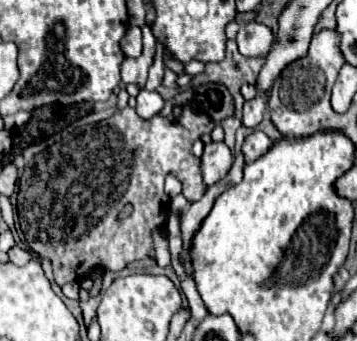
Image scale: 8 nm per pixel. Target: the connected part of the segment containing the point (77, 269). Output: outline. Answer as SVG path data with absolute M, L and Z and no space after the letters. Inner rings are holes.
M125 106L123 110L117 110L111 118L99 122L97 130L95 124L79 126L27 162L25 172L19 180L17 194L19 224L29 248L51 260L55 282L59 286L67 282L79 282L87 278L87 274L95 268L105 266L105 270L119 272L135 260L155 256L151 230L167 222L167 194L163 190L163 180L167 174L173 174L177 180L181 180L183 194L189 202L195 202L205 194L201 158L193 156L191 146L203 134L209 134L213 126L215 124L211 124L211 120L195 116L191 108L183 108L179 124L173 124L171 116L153 116L149 120L143 120L133 108ZM125 204L131 204L133 212L129 218L119 220L117 216Z

